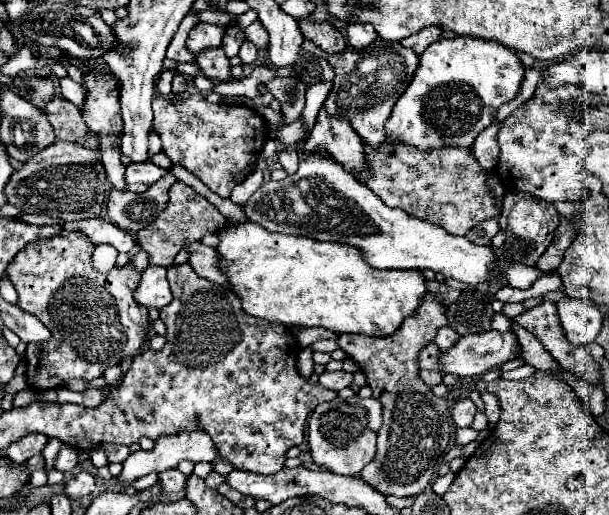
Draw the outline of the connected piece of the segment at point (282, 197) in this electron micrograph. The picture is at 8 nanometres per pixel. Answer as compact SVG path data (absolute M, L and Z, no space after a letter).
M319 148L299 164L299 170L285 180L263 184L245 204L243 212L249 222L269 232L309 236L321 242L339 242L357 248L369 266L381 270L433 270L445 278L465 284L483 282L491 266L505 270L505 280L513 288L529 288L543 272L535 266L495 260L489 246L475 246L465 236L451 236L443 228L417 220L401 208L389 208L365 184L357 182L341 164L321 158Z

